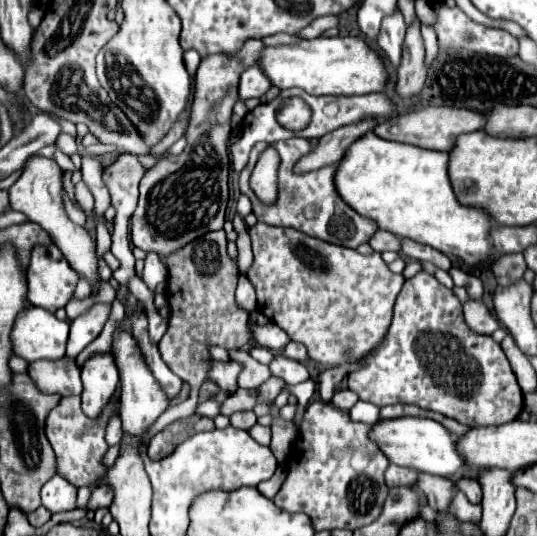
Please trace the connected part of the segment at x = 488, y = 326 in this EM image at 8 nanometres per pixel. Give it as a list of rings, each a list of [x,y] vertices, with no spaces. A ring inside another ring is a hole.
[[[468,299],[464,303],[464,321],[478,335],[492,335],[500,327],[498,319],[488,311],[488,307],[474,299]]]

